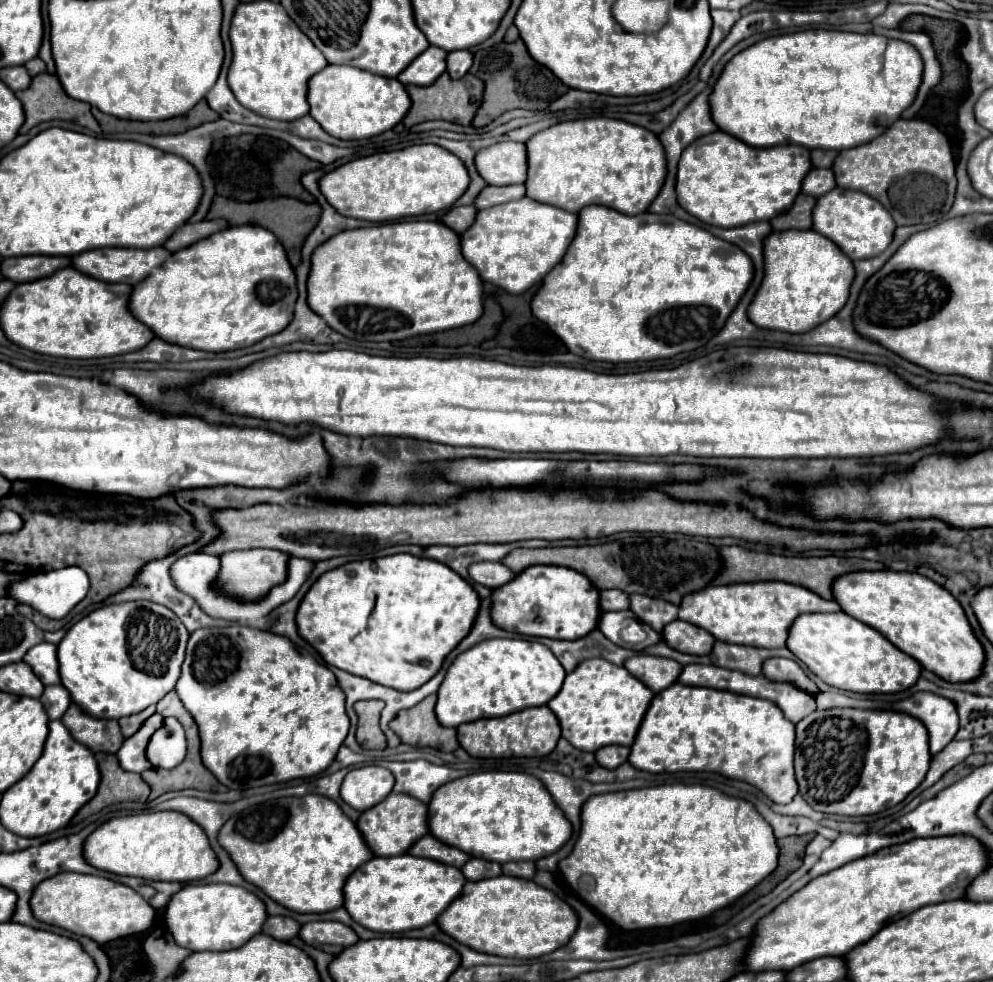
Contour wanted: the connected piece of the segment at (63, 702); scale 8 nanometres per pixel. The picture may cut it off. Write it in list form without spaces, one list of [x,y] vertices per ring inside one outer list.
[[[52,685],[44,689],[40,703],[44,705],[48,719],[60,719],[64,711],[70,707],[70,695],[62,685]]]

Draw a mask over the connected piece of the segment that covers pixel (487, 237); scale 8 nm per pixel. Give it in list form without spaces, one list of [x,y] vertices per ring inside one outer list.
[[[522,197],[480,209],[474,223],[460,235],[460,249],[482,281],[494,283],[508,293],[524,293],[540,283],[556,261],[562,259],[574,239],[576,221],[576,215],[564,209]]]

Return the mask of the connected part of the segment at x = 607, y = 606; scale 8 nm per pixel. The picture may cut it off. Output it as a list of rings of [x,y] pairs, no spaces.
[[[610,589],[610,591],[600,591],[600,607],[602,611],[624,611],[628,609],[628,599],[630,595],[620,591],[620,589]]]

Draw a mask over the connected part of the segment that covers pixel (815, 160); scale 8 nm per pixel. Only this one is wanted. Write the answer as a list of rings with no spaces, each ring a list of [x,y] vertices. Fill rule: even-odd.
[[[812,149],[812,151],[810,151],[810,161],[812,161],[812,165],[814,165],[814,167],[830,167],[836,155],[838,155],[836,151]]]

